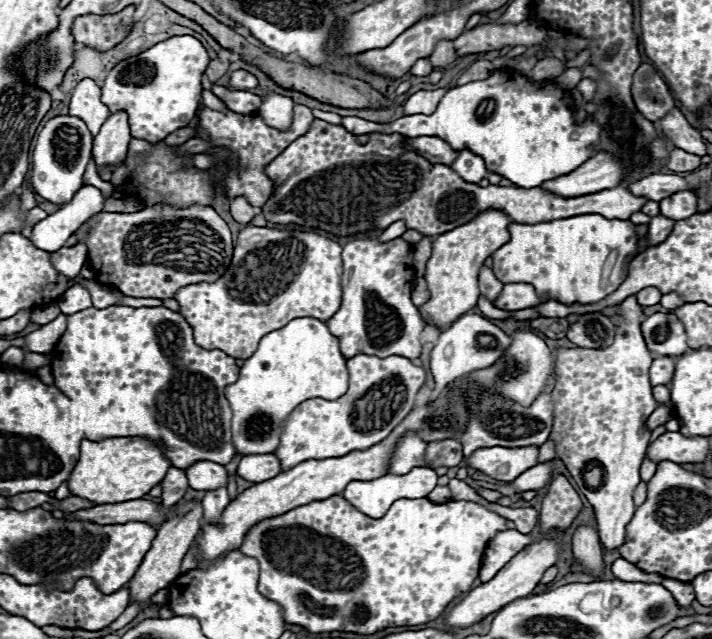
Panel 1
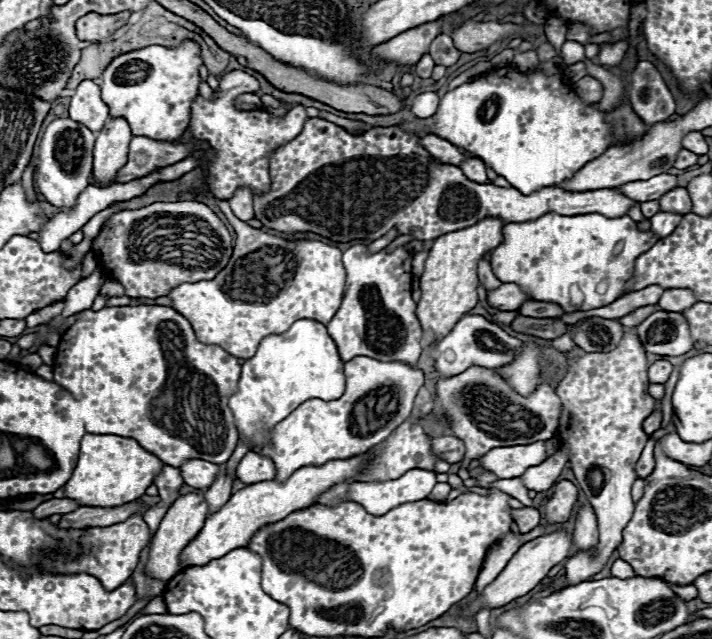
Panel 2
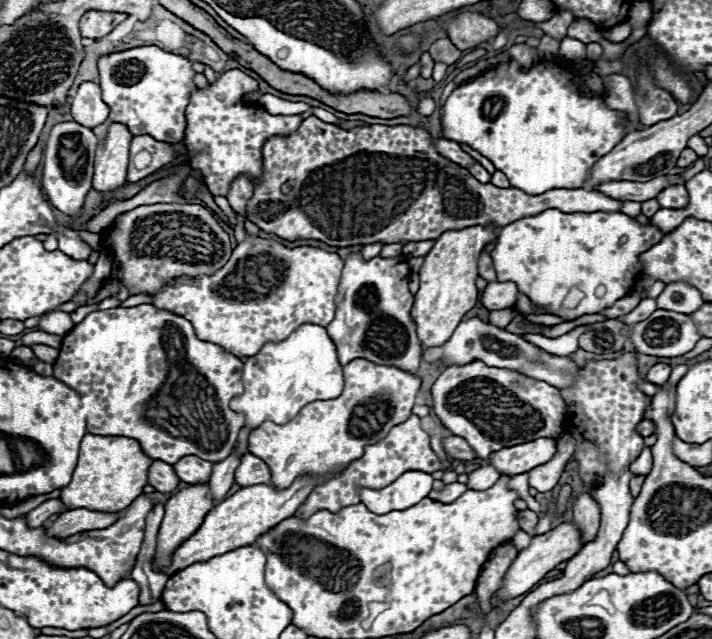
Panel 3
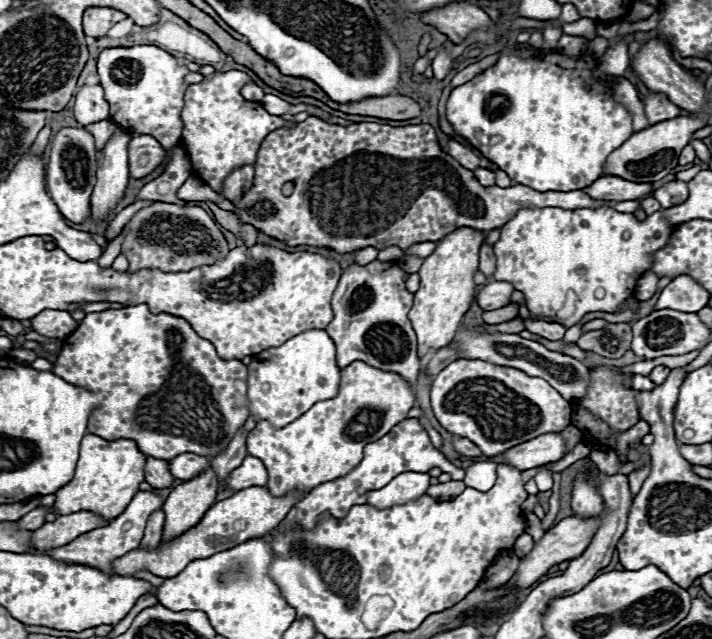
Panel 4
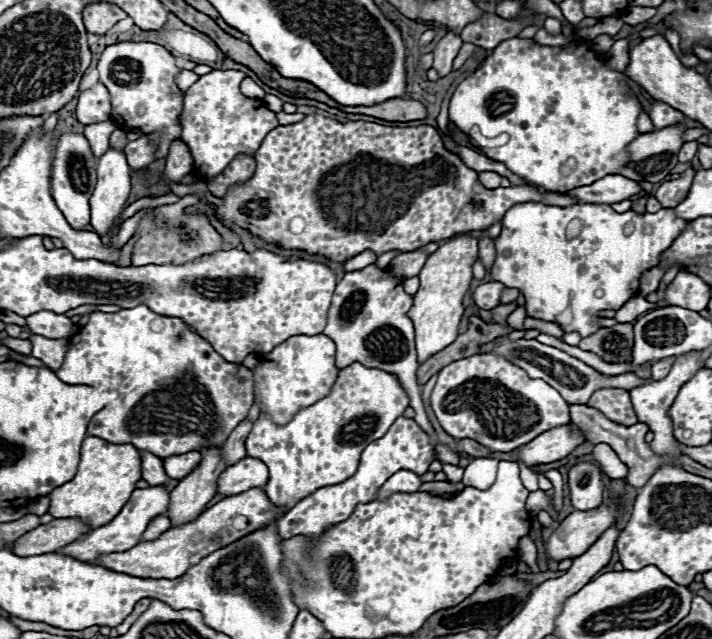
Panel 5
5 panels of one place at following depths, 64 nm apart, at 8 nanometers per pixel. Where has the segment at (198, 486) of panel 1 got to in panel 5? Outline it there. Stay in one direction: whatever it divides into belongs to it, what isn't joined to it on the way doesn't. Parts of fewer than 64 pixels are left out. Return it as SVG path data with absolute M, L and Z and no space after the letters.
M186 452L180 456L170 456L164 458L164 470L170 478L174 480L182 480L186 478L198 464L202 462L202 454L200 452Z

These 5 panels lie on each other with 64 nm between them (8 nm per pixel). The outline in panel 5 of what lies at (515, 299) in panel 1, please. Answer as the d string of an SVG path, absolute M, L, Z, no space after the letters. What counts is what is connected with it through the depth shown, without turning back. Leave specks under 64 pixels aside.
M486 282L486 284L480 284L474 292L474 302L478 304L478 308L484 308L484 310L492 310L496 306L500 306L500 296L504 292L504 284L502 282Z

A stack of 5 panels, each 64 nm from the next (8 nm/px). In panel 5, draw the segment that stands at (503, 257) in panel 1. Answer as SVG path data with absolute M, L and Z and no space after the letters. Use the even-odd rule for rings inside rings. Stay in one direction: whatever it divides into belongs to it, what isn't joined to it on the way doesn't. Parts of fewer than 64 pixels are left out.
M538 202L516 204L514 208L510 208L510 210L506 212L506 216L504 216L504 220L502 220L502 234L494 240L494 244L496 244L496 262L494 262L490 274L492 274L492 280L502 282L502 284L512 286L512 288L518 288L518 290L526 296L526 308L528 308L528 316L530 316L530 318L538 318L538 320L546 320L546 322L556 322L556 316L558 316L560 312L564 312L566 306L570 306L570 308L572 308L572 322L570 322L568 326L562 326L562 330L564 330L564 332L576 330L576 332L580 332L582 336L588 336L588 334L592 334L592 332L598 330L598 326L594 326L594 322L596 322L598 316L594 316L594 314L596 314L598 310L618 310L618 308L622 308L630 298L634 298L634 296L638 294L638 280L640 280L642 272L646 272L646 270L650 270L650 268L654 268L654 266L658 264L658 256L674 242L674 238L676 238L684 228L686 228L686 220L676 218L670 208L662 208L662 210L654 212L654 214L638 216L638 214L632 212L632 210L618 214L618 212L614 212L608 204L576 204L576 206L568 206L568 208L544 206L544 204L538 204ZM572 220L580 220L580 222L582 222L582 230L580 230L580 234L578 234L576 238L568 240L568 238L566 238L566 228L568 228L568 224L570 224Z

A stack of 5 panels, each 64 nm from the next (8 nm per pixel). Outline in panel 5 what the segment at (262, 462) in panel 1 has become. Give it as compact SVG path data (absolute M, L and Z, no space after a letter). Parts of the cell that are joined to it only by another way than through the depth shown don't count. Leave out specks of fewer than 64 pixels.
M246 456L220 474L218 492L224 496L232 496L248 488L260 488L266 482L268 482L268 468L264 466L264 462Z

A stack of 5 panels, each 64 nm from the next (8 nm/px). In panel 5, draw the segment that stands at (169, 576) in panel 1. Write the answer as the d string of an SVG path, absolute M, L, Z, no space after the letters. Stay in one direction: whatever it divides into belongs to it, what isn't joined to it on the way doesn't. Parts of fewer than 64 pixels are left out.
M206 448L200 454L200 466L186 478L182 478L180 484L170 492L166 514L172 526L182 526L184 522L192 522L192 518L198 518L216 494L216 478L224 470L220 448Z

